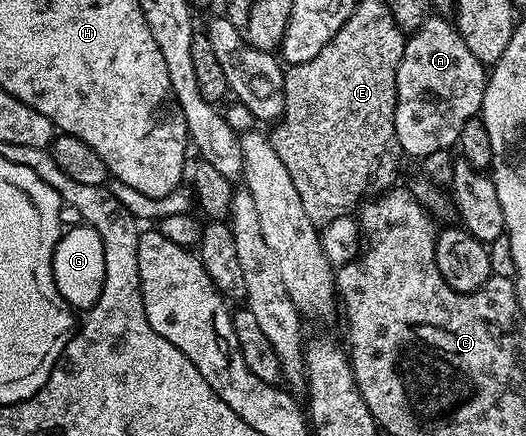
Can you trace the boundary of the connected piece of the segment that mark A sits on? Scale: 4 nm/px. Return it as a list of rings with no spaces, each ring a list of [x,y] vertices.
[[[428,16],[423,20],[420,28],[407,37],[404,56],[396,72],[396,140],[399,151],[403,155],[411,154],[415,160],[421,160],[440,149],[450,150],[457,143],[464,124],[481,111],[486,91],[487,67],[472,56],[468,44],[464,44],[458,35],[457,25],[445,20],[442,16]]]

